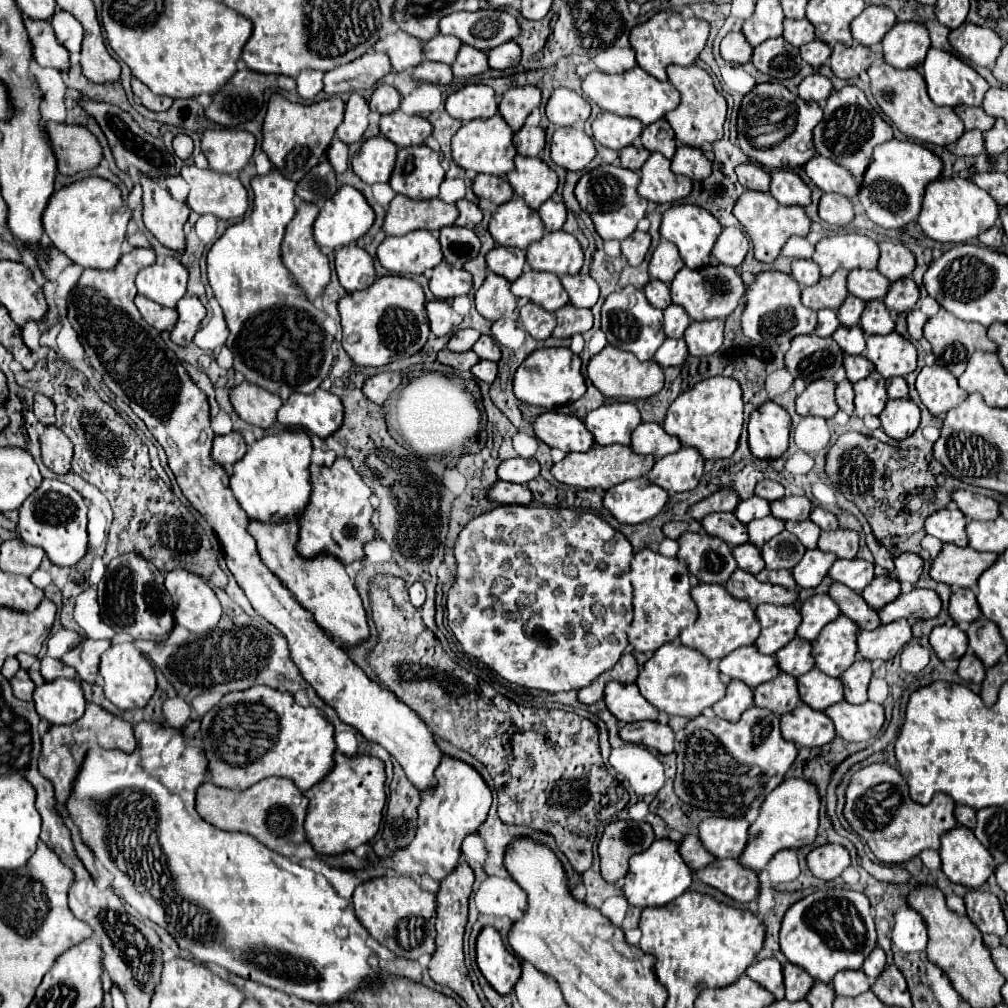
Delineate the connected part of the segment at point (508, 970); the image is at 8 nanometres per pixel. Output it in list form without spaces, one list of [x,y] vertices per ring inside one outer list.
[[[484,926],[476,940],[476,962],[484,978],[500,994],[508,994],[520,978],[520,960],[506,950],[500,934],[492,926]]]

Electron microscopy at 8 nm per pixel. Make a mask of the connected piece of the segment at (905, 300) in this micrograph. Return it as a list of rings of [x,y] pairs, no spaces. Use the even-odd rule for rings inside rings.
[[[906,276],[906,278],[892,282],[884,298],[884,304],[892,314],[902,314],[902,312],[910,312],[914,304],[918,302],[918,298],[920,298],[920,290],[916,282],[910,276]]]

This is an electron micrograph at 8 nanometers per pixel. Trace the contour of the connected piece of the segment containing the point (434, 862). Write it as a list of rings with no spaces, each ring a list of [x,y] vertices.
[[[442,754],[440,764],[436,768],[436,786],[420,792],[418,830],[416,830],[416,836],[414,836],[414,840],[410,842],[408,848],[398,850],[392,858],[376,860],[374,868],[368,866],[368,858],[358,858],[352,852],[346,852],[346,854],[334,856],[334,858],[320,858],[320,860],[330,864],[330,866],[346,864],[348,868],[358,872],[362,878],[384,876],[386,870],[390,868],[390,870],[394,870],[398,874],[408,874],[408,872],[422,874],[422,872],[428,872],[432,878],[442,880],[460,862],[462,840],[472,830],[480,828],[480,824],[486,820],[490,804],[492,804],[492,792],[486,786],[484,778],[478,774],[478,770],[474,766],[466,764],[464,760]]]

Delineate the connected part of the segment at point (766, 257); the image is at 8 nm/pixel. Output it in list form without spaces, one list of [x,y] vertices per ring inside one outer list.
[[[746,190],[738,202],[734,204],[734,216],[738,222],[746,228],[752,244],[754,244],[754,256],[760,262],[774,262],[780,254],[780,248],[786,244],[790,236],[806,236],[810,232],[810,218],[806,216],[804,208],[800,206],[782,206],[776,202],[776,198],[770,192],[754,192]]]

